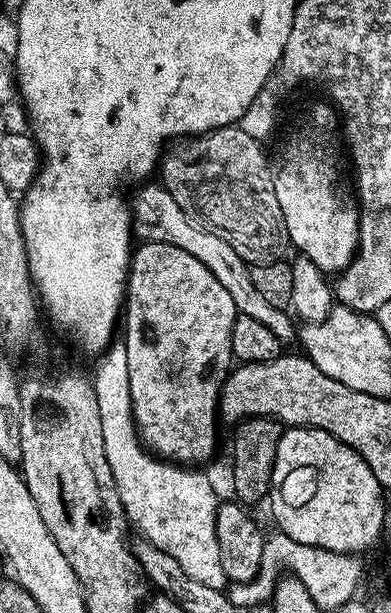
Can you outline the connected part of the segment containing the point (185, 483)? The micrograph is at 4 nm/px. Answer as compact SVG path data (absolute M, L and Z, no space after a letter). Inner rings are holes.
M113 341L104 348L100 359L96 363L96 376L91 376L90 382L96 400L98 401L98 417L102 419L102 437L104 438L104 448L106 449L106 461L110 461L110 473L116 482L116 488L120 494L120 500L124 506L124 514L133 528L140 530L139 534L148 542L153 543L158 549L162 549L162 553L170 553L170 557L174 557L174 561L178 561L178 565L182 565L182 569L186 569L186 573L190 573L190 577L194 577L194 581L202 581L202 585L206 585L210 589L218 589L224 591L229 586L230 580L226 577L226 573L222 569L222 557L218 553L218 533L216 532L216 509L218 506L218 498L216 499L216 491L212 488L212 483L203 475L203 470L193 469L188 465L177 465L171 461L165 461L163 458L157 457L148 450L140 441L140 436L136 429L136 422L132 420L132 398L130 397L130 373L126 365L126 345L122 341Z

